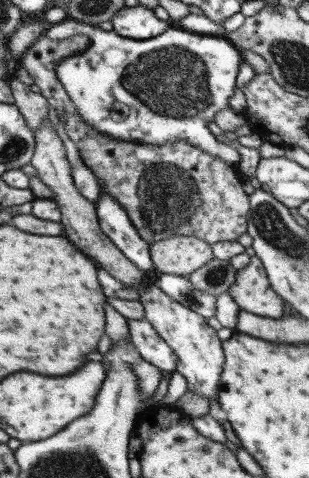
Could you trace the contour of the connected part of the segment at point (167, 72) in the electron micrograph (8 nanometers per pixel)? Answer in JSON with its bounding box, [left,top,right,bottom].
[44,18,242,165]

